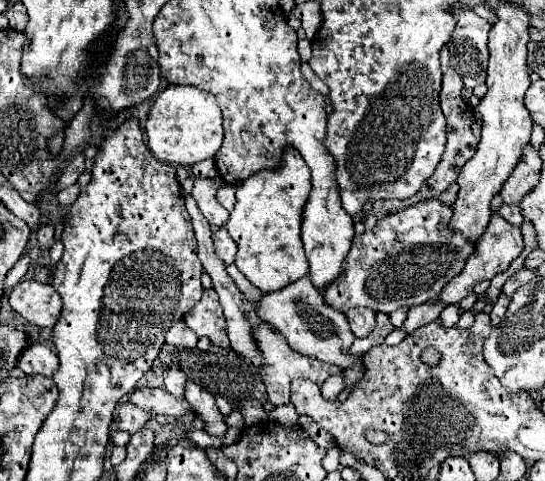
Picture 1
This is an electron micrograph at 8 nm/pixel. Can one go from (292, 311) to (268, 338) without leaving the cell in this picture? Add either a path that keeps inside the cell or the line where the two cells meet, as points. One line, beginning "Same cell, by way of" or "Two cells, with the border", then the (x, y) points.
Two cells, with the border (263, 321), (267, 322), (271, 328), (275, 328), (277, 332), (280, 332), (286, 338), (288, 345), (299, 354), (313, 357), (321, 362)

